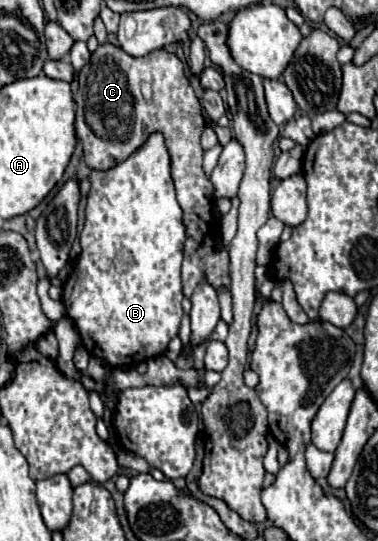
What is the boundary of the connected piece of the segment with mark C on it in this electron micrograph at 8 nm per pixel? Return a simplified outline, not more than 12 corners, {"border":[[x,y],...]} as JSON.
{"border":[[99,45],[77,137],[111,169],[163,133],[183,209],[183,295],[229,289],[205,115],[183,63]]}

